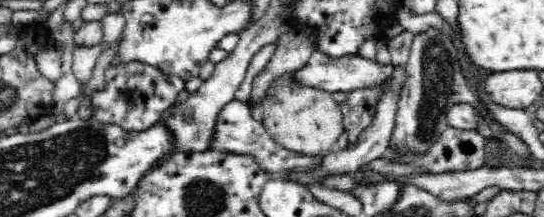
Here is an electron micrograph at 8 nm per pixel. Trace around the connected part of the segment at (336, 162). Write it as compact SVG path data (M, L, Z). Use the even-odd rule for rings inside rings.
M396 66L395 71L391 75L392 87L388 87L386 95L380 99L374 121L362 131L358 139L352 145L349 145L346 149L332 151L332 153L325 155L326 157L321 159L321 163L317 164L312 170L303 170L302 172L300 172L300 170L298 172L296 172L296 170L282 171L282 176L284 176L283 179L292 180L306 187L324 186L323 183L326 178L356 174L360 169L368 166L372 161L379 160L389 147L390 139L393 134L395 115L398 110L401 90L403 89L404 77L406 77L405 67Z

